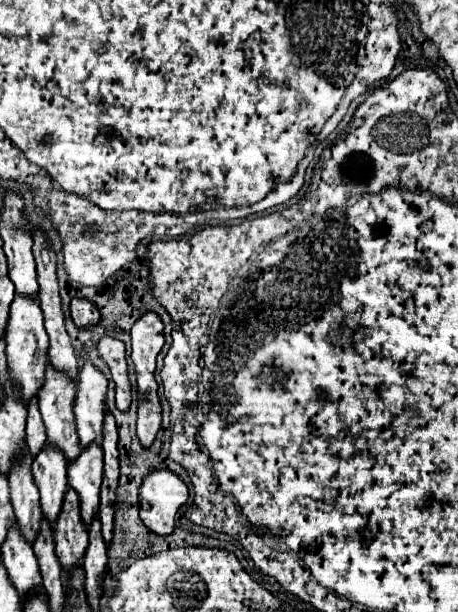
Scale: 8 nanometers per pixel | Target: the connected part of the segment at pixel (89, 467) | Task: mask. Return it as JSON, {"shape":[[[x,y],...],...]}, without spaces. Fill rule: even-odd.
{"shape":[[[89,444],[75,460],[67,462],[69,486],[77,490],[83,508],[85,524],[91,524],[91,512],[99,508],[99,486],[103,478],[103,450],[99,444]]]}

